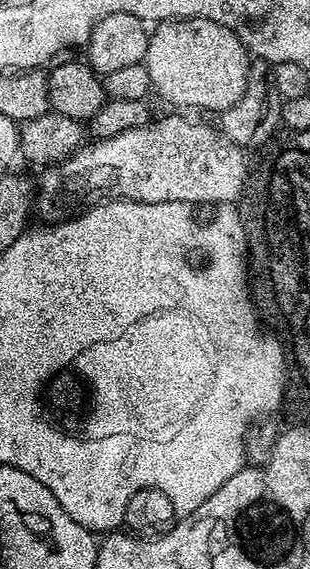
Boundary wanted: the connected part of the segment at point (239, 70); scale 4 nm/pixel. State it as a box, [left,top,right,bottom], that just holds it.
[143,17,251,114]

